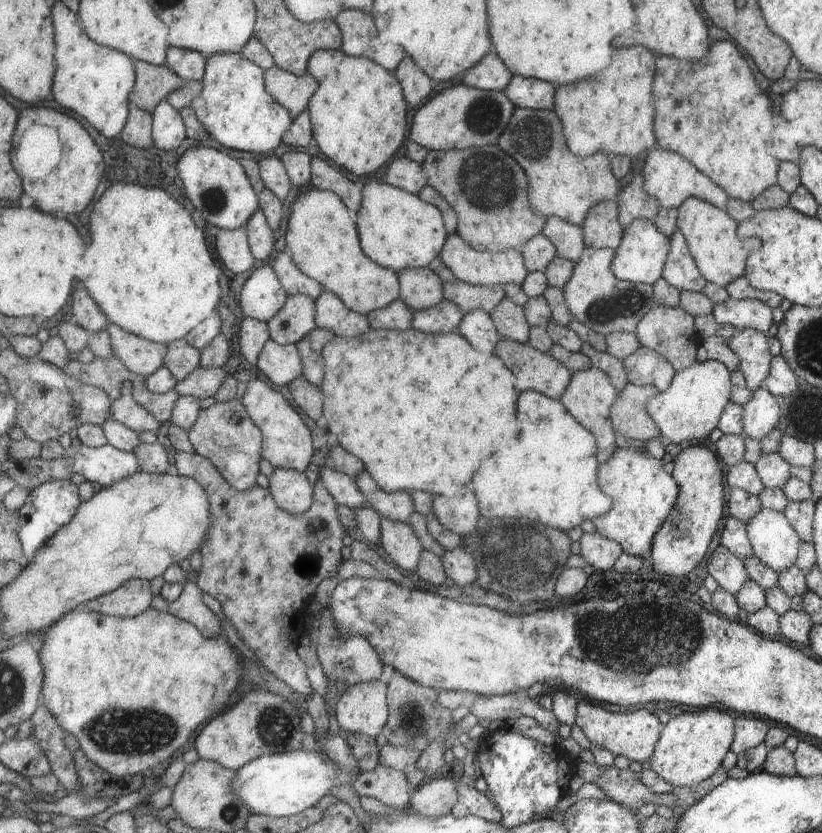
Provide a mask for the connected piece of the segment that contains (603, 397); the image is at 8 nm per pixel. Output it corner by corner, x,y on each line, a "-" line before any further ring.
588,367
583,371
572,372
571,382
559,398
567,411
595,436
599,464
606,462
615,453
617,447
616,432
611,423
610,410
618,396
619,391
615,389
610,377
602,372
602,369

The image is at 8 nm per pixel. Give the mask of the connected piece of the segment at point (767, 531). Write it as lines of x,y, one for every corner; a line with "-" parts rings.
762,508
746,526
754,556
762,564
778,573
796,566
803,540
783,512

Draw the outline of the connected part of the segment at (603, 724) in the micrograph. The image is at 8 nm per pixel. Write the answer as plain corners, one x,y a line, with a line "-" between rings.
580,697
578,702
576,720
574,723
578,725
588,740
596,746
602,746
615,757
625,756
630,762
637,761
644,763
651,761
652,754
655,753
656,742
660,739
662,733
662,722
648,710
632,710
632,712
608,712
604,710
600,704
594,704
583,700

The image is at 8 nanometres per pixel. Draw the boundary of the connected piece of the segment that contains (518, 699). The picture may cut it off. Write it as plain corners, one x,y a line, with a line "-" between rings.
534,685
526,691
517,691
512,694
504,694
502,696
484,696
480,695
469,708
478,719
504,720
521,718
526,716
534,718
546,732
558,733
560,722
554,718
554,712
544,710
538,704
538,698
532,696
536,694
534,690
538,690
540,685

